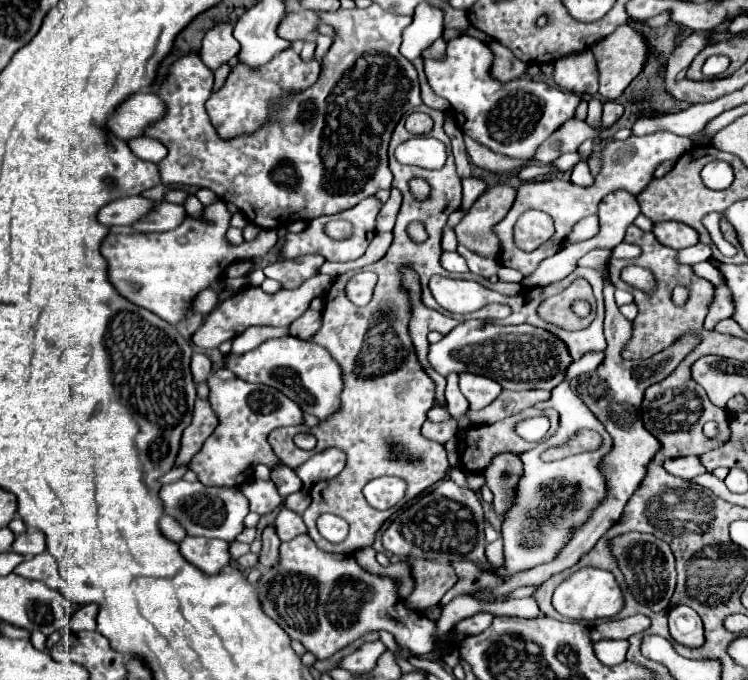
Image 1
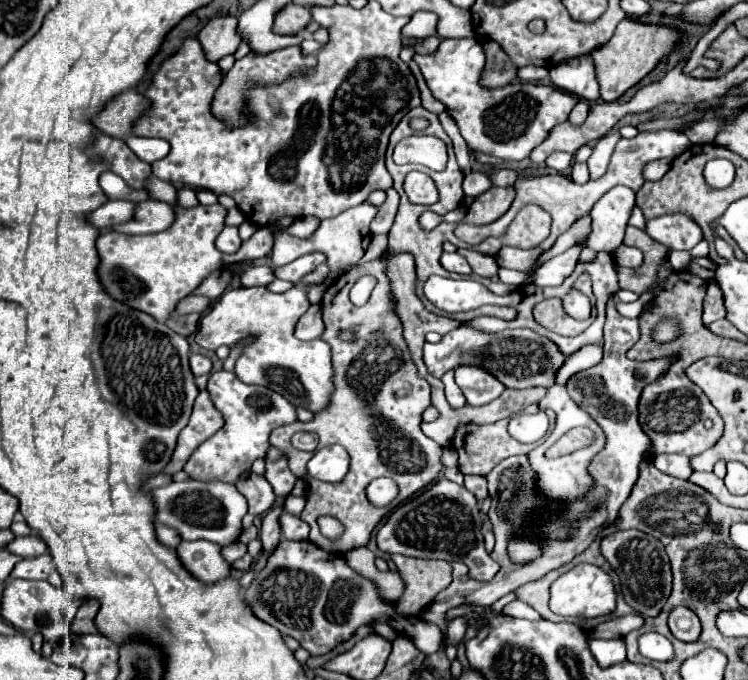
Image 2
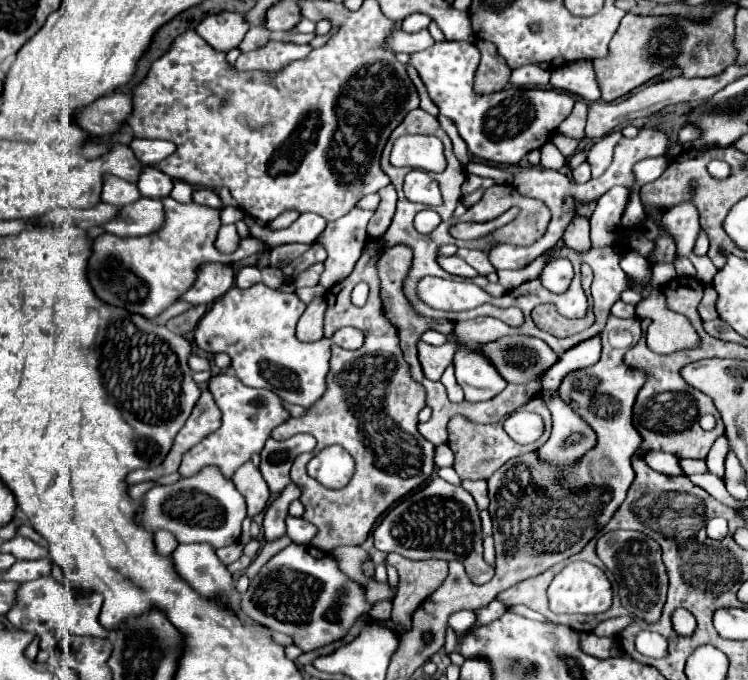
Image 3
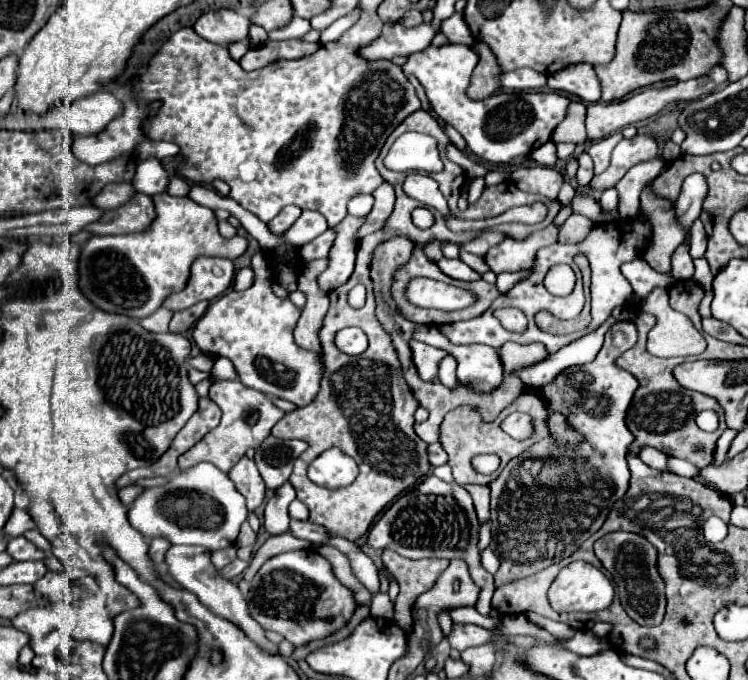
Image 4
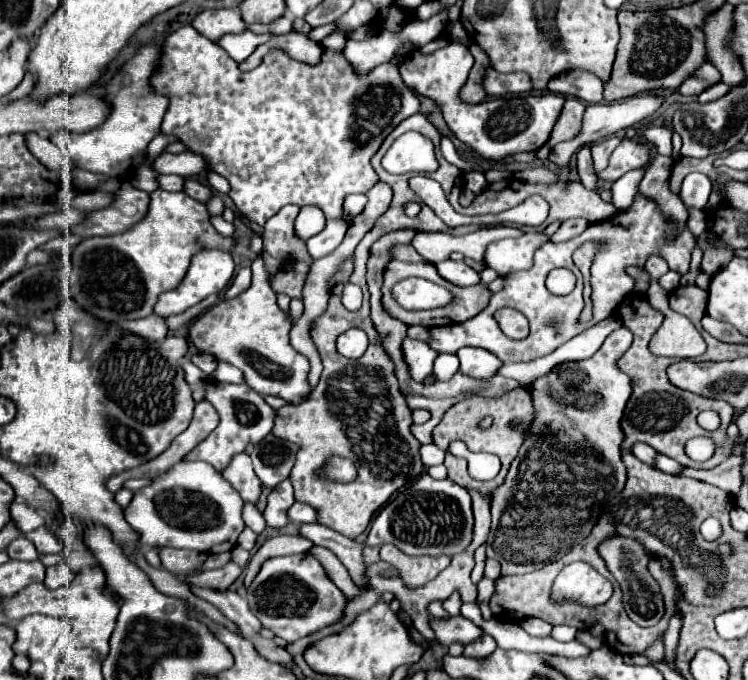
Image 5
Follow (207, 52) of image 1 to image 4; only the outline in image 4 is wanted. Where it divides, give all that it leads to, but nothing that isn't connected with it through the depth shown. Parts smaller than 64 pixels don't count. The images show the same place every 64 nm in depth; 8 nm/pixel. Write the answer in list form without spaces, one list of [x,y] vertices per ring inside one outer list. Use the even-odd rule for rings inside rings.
[[[220,10],[220,12],[206,12],[196,20],[194,30],[198,36],[212,44],[228,46],[232,42],[240,42],[248,38],[250,18],[236,10]]]

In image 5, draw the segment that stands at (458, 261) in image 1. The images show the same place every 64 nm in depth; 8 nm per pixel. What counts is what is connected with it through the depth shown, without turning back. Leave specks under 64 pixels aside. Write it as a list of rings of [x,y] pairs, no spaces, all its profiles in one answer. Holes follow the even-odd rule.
[[[448,258],[448,260],[438,262],[436,268],[442,278],[446,278],[448,282],[452,282],[456,286],[472,286],[472,284],[480,282],[480,274],[464,262],[454,262]]]

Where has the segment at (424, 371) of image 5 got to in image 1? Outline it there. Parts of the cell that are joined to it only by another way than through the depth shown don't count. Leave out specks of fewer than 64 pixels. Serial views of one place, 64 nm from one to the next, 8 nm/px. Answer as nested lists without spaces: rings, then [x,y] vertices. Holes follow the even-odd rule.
[[[484,320],[460,322],[440,342],[430,344],[428,358],[442,376],[472,372],[498,382],[506,390],[552,390],[566,378],[566,370],[572,364],[568,346],[548,330],[530,324],[500,326]]]

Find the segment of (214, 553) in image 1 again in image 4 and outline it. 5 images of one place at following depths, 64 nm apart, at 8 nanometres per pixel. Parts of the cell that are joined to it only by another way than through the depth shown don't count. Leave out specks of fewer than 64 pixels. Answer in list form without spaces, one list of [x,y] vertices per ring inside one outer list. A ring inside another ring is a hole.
[[[172,546],[168,550],[168,556],[166,556],[166,566],[168,566],[170,576],[178,584],[182,584],[186,590],[194,592],[202,600],[204,606],[208,606],[212,612],[218,612],[218,616],[224,616],[226,620],[238,624],[250,636],[250,640],[254,640],[260,648],[264,648],[268,652],[278,652],[278,646],[272,644],[268,638],[264,638],[264,630],[260,628],[260,624],[256,624],[256,620],[252,620],[248,616],[248,606],[246,606],[246,600],[240,594],[238,586],[232,580],[218,574],[218,570],[214,568],[214,564],[210,560],[210,550],[208,548],[202,548],[202,546]]]

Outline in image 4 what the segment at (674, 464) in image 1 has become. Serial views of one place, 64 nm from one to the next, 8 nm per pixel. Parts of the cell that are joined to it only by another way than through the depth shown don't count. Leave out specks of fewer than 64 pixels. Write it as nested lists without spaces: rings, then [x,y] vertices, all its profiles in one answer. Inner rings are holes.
[[[642,448],[640,458],[642,458],[642,462],[648,464],[650,468],[660,470],[660,472],[668,472],[668,456],[666,456],[664,452],[654,450],[654,448]]]

